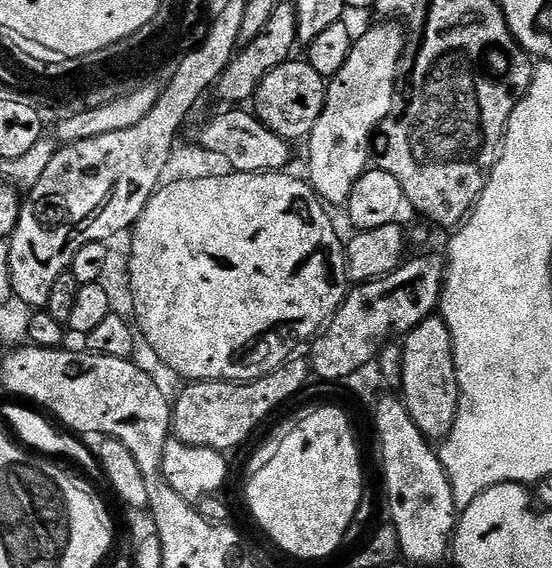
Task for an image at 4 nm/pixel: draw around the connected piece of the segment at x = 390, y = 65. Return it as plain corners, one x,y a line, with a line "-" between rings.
380,21
377,27
372,27
364,36
357,38
350,49
350,57
346,57
346,65
338,69
338,73
327,84
324,92
324,108
308,135
308,175
312,187
325,204
347,204
354,185
361,175
369,170
368,138
372,130
379,128
392,108
390,100
396,95
396,70
400,67
400,57
404,53
406,31
399,22

